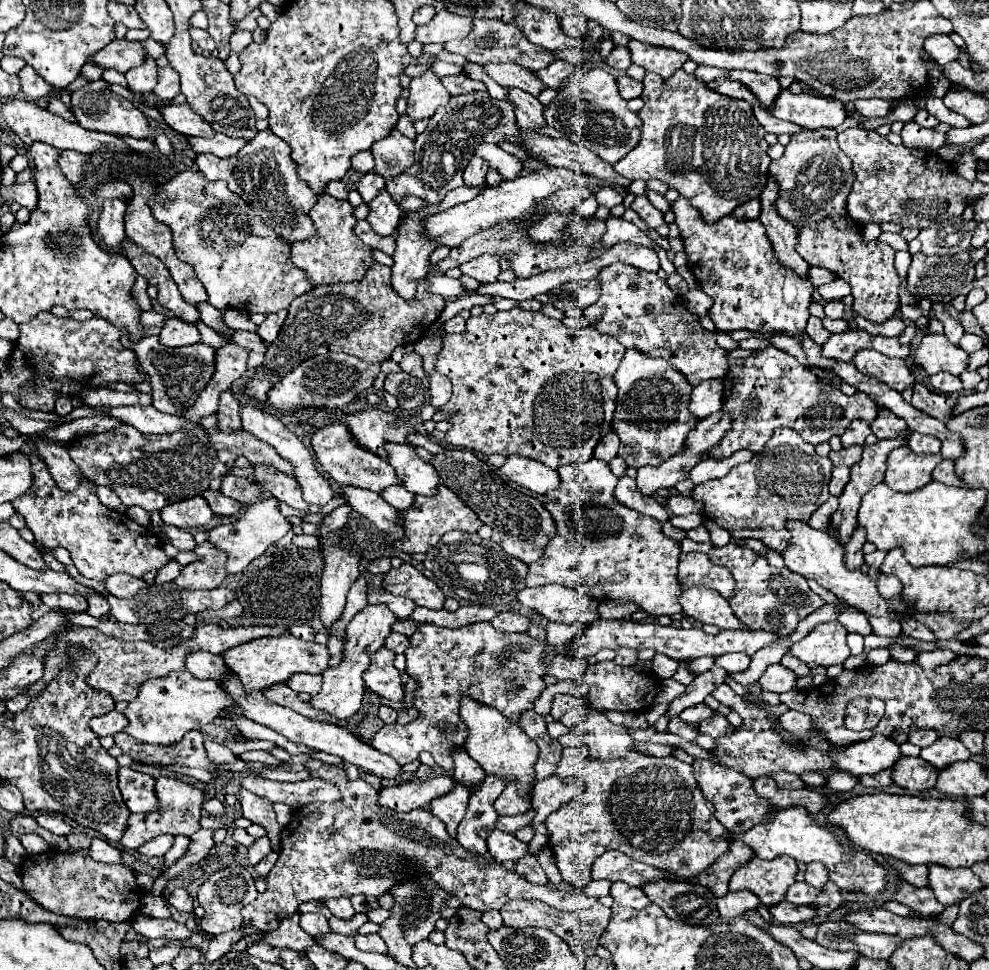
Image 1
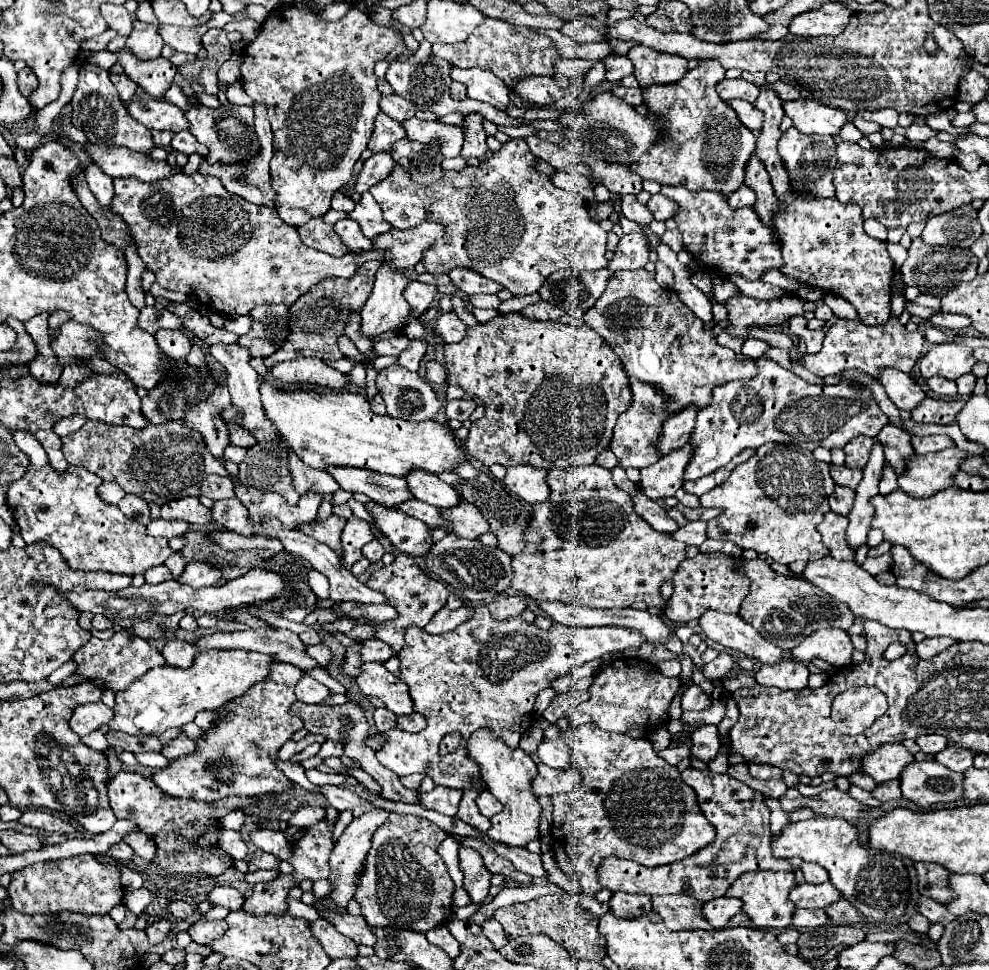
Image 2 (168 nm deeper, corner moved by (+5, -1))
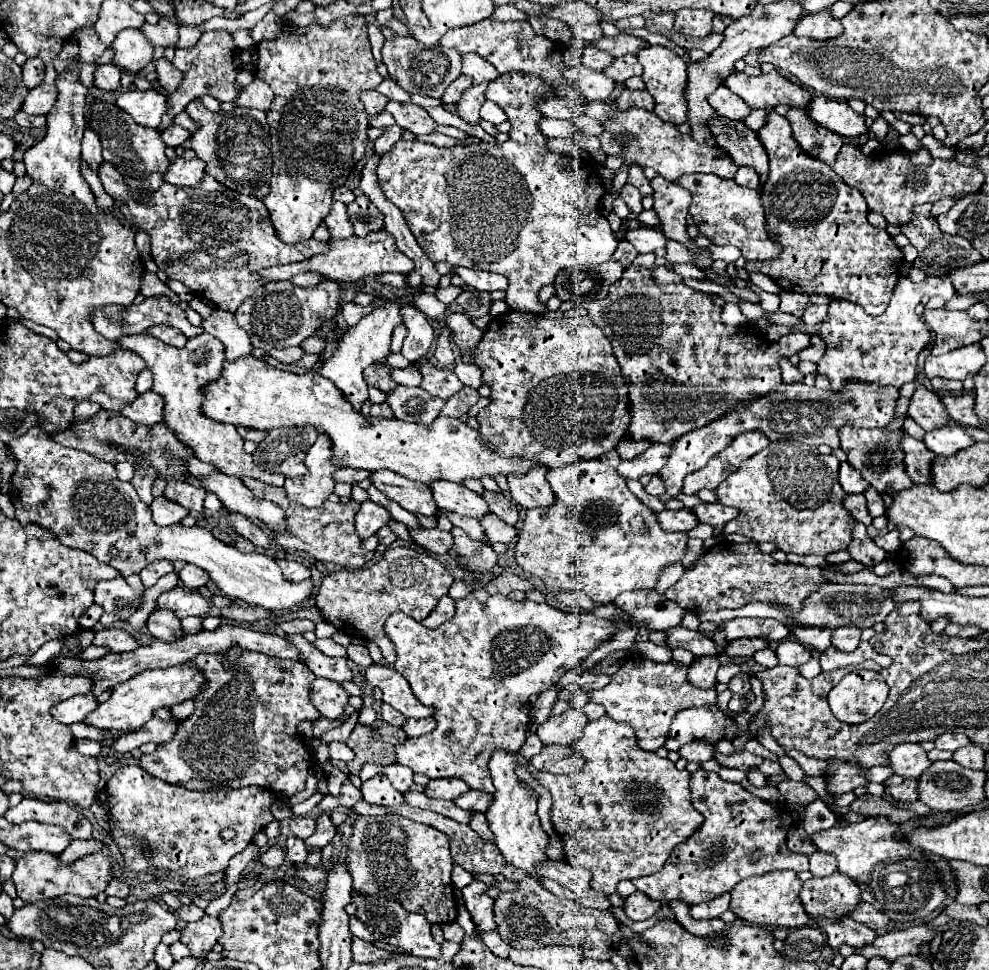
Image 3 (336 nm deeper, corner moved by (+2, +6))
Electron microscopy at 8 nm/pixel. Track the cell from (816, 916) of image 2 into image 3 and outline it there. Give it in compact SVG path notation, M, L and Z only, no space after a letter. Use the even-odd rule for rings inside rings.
M852 918L844 920L812 920L822 932L828 934L828 944L832 948L838 948L840 944L850 944L850 946L866 946L874 942L876 932L866 928L864 924L854 922Z

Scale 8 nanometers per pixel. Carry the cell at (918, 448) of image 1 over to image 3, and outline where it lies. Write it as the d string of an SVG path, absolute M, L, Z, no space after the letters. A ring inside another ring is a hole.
M958 426L952 428L938 428L932 432L926 432L924 444L928 450L932 450L938 456L952 456L954 452L972 446L972 438Z

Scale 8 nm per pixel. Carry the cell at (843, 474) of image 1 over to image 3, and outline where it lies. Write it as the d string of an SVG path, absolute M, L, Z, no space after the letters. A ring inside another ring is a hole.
M846 494L846 496L844 496L844 508L848 510L848 514L850 514L854 520L870 526L872 518L870 518L870 514L868 514L868 510L866 510L864 494Z

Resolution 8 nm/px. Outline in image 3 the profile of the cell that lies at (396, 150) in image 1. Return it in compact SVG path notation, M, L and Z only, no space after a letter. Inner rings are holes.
M368 90L368 92L362 92L362 102L364 102L364 108L366 108L368 116L378 116L378 114L384 112L384 104L388 100L380 92Z

